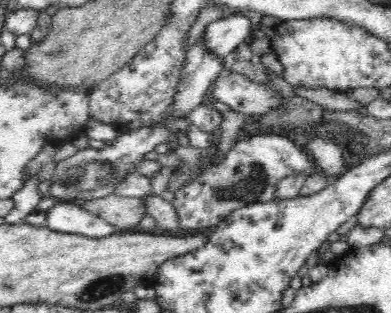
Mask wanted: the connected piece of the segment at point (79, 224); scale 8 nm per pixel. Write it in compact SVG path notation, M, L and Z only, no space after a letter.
M56 201L53 208L50 208L46 214L46 226L50 230L56 232L65 232L68 234L84 234L90 238L102 238L103 236L110 236L110 234L116 232L115 227L104 220L101 220L98 216L91 214L88 210L85 210L82 203L74 202L67 203L64 201Z

